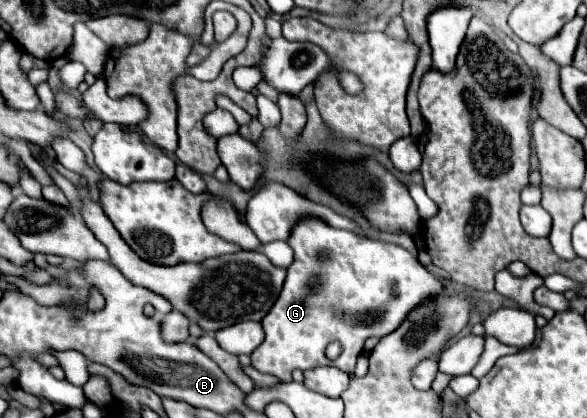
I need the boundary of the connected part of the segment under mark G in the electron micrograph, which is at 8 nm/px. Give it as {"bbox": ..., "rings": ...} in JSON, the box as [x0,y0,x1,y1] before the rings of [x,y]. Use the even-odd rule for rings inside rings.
{"bbox":[252,218,444,382],"rings":[[[316,218],[300,220],[294,226],[288,244],[294,250],[294,262],[288,268],[288,276],[278,300],[262,318],[266,340],[252,352],[252,366],[262,374],[276,376],[280,382],[292,382],[292,370],[310,370],[330,364],[346,370],[346,374],[352,374],[356,358],[364,350],[366,338],[382,338],[390,334],[400,326],[408,312],[416,308],[418,302],[437,296],[444,290],[442,282],[436,280],[408,250],[396,244],[362,238],[350,230],[330,228]],[[330,342],[340,342],[342,346],[342,352],[336,360],[326,358],[326,346]]]}

